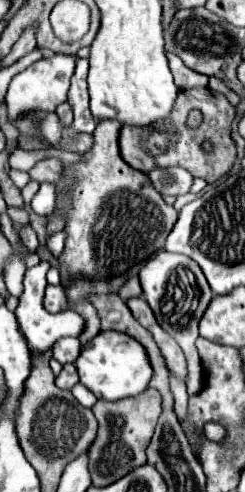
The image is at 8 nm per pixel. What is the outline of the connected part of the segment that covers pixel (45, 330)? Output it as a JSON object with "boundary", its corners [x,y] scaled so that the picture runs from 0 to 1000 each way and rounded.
{"boundary":[[[163,533],[155,541],[139,545],[114,545],[106,549],[106,561],[98,561],[98,593],[82,602],[82,618],[65,626],[65,646],[73,646],[73,659],[131,707],[131,715],[147,724],[180,724],[212,699],[253,687],[253,683],[318,683],[343,667],[343,650],[318,642],[318,636],[294,630],[269,630],[233,638],[204,638],[188,626],[180,626],[180,589],[188,589],[188,553],[196,553],[204,537],[196,533]]]}

